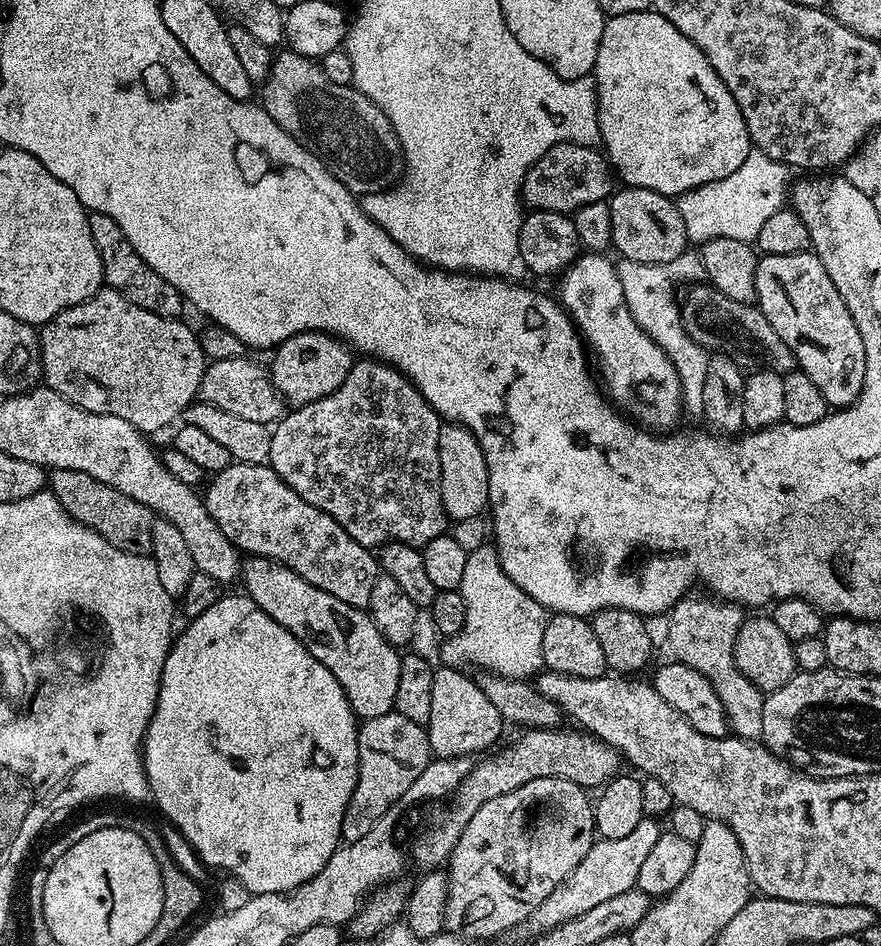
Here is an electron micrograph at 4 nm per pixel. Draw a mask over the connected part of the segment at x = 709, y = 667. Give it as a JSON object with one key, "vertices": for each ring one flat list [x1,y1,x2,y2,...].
{"vertices":[[711,595,683,596,667,613,670,618,670,638,667,651,672,652,671,659,677,664,690,666,690,670,698,670,710,686,714,686,714,694,718,694,722,702,722,710,726,710,728,727,731,735,741,740,760,740,762,734,762,706,765,693,760,691,734,662,734,638,738,638,738,630,743,626,746,612,741,605]]}

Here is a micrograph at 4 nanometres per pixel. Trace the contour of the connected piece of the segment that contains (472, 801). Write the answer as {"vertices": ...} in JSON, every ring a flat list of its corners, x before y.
{"vertices":[[567,727,558,728,533,728,523,733,521,740,516,740,505,752,497,754,493,760,484,760,477,763,467,778,460,783,454,795,436,812,436,817,417,834,412,840,412,852,410,848,410,860,420,867,420,870,440,870,447,865,458,838,462,838,462,830,466,830,466,822,478,814,478,810,490,798,498,798,502,794,510,794,510,790,518,790,518,786,526,786,526,782,534,782,534,778,566,778,585,790,599,790,609,784,621,771,622,757,617,749,611,748,607,742,598,739,587,730,575,730,567,732]]}

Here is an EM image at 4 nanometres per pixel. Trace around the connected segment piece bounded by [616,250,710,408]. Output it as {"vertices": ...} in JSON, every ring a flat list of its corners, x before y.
{"vertices":[[685,250,674,262,665,264,647,264,621,259,616,264,618,282,622,282,622,294,626,294,626,306,630,306,630,314,634,322,638,322,640,331,647,334,658,347,664,351,666,358,674,366,680,379,682,404,692,404,692,408,702,406,702,386,706,382,706,366,710,355,707,348,698,346,694,338,684,328,684,319,680,317,680,304,676,284,691,285,705,279,704,267,695,251]]}

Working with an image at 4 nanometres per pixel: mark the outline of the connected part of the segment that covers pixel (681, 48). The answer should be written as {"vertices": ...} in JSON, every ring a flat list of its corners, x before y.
{"vertices":[[654,10,635,12,634,14,618,14,605,19,602,42,598,46,594,79,596,81,600,144,606,153,611,171,619,179,621,176,624,179,623,183,629,188,645,188,646,190,654,190,663,196,679,198,685,192,694,190,698,186,706,186,706,182,718,182,726,179,728,175,734,174,734,170,738,170,738,166,742,166,742,162,746,162,746,158,754,150,752,139,746,130,746,118,742,118,742,110,736,108,734,94,730,94,730,90,726,90,722,78,718,78,714,66,710,66,706,54,702,54,702,50,698,50,698,46,694,46,694,42,690,42,690,38,686,38,686,34,682,34,674,25,666,22,666,18,662,18]]}

